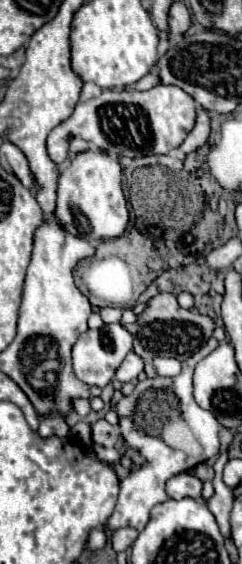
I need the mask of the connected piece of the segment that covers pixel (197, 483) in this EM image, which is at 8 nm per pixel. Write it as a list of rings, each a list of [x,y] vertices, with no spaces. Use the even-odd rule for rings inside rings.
[[[187,472],[177,474],[167,480],[167,496],[175,498],[175,500],[181,500],[181,498],[197,500],[197,498],[201,498],[201,488],[203,488],[203,482]]]

